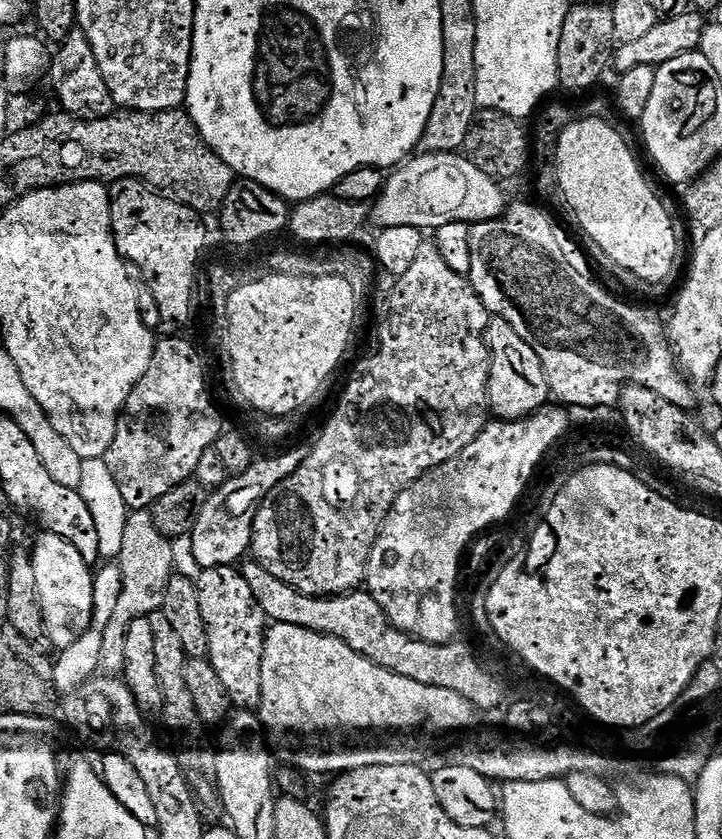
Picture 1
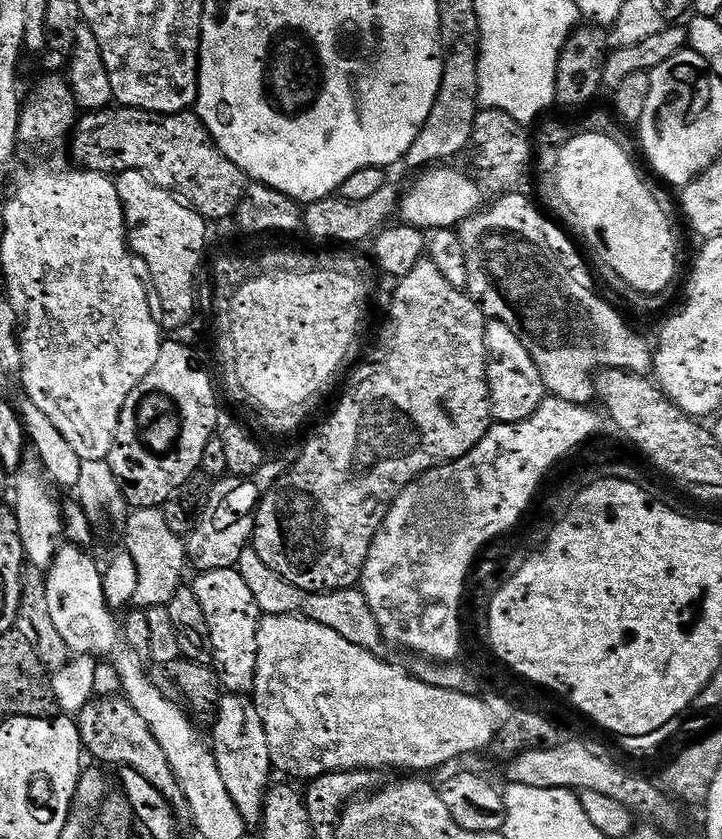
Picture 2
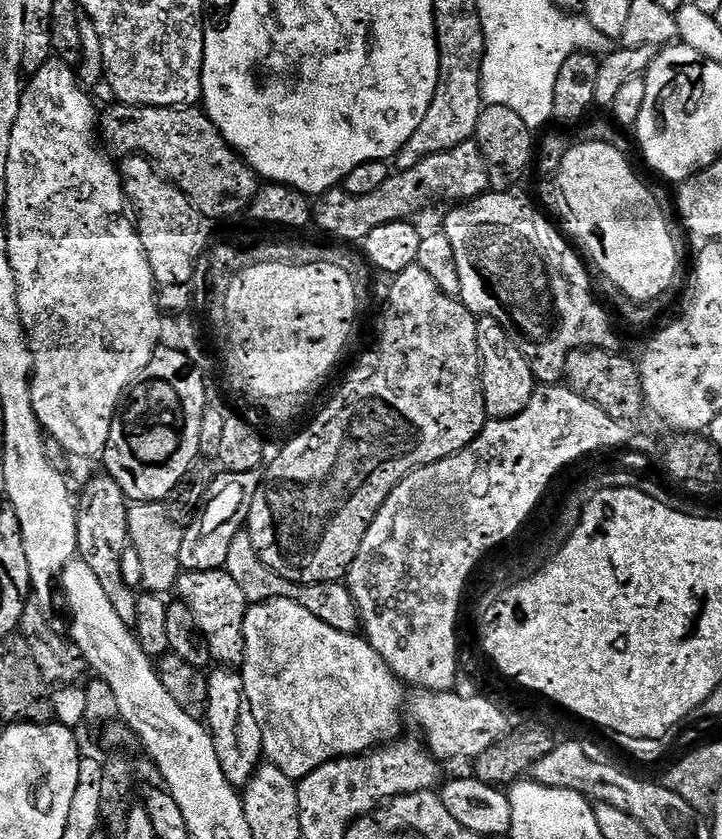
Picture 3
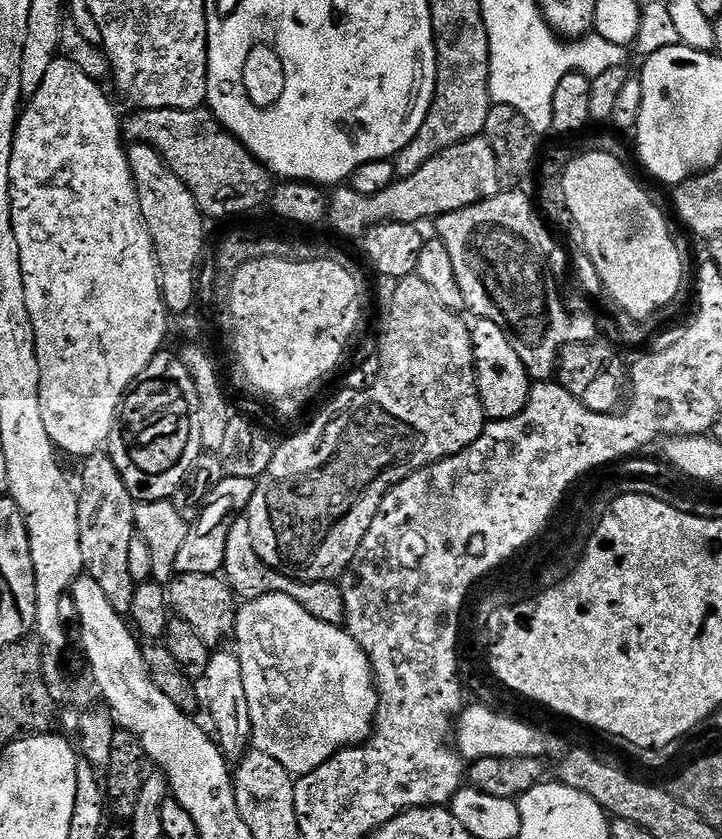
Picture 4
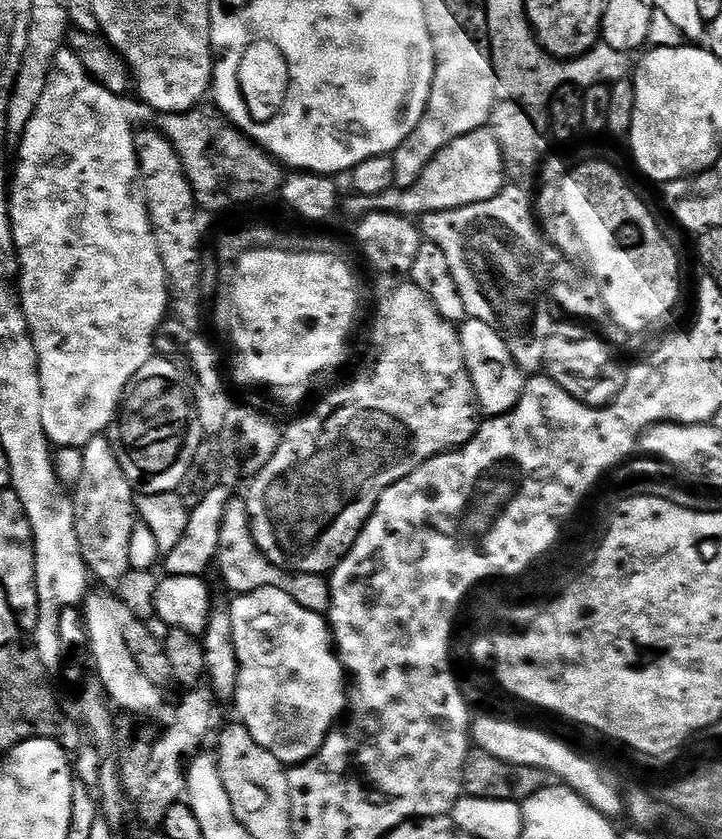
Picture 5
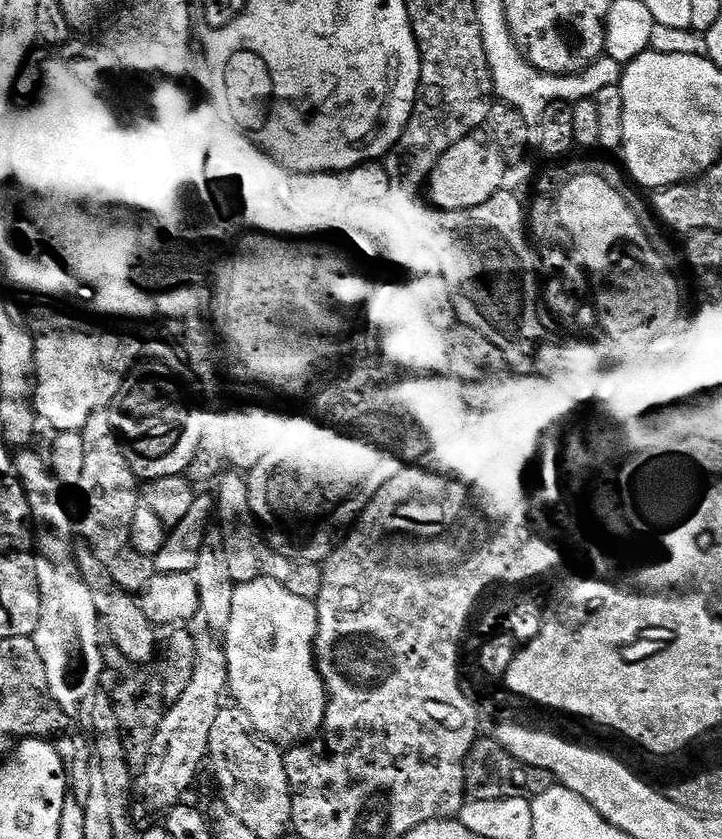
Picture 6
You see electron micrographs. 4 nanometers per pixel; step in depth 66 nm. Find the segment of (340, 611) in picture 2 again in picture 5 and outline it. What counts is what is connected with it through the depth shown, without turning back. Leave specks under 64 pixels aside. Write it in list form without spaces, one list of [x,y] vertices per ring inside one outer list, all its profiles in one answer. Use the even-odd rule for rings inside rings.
[[[232,498],[228,501],[228,509],[222,518],[218,534],[218,550],[214,564],[217,569],[220,567],[220,576],[224,579],[225,586],[236,596],[273,588],[290,594],[290,598],[294,598],[298,606],[321,614],[327,613],[332,601],[332,586],[324,576],[287,572],[285,568],[274,566],[274,562],[270,562],[266,554],[262,554],[262,550],[254,542],[252,519],[248,516],[248,501],[244,498]]]

